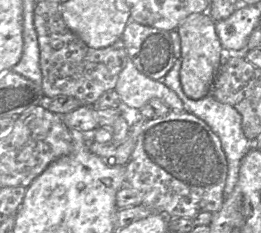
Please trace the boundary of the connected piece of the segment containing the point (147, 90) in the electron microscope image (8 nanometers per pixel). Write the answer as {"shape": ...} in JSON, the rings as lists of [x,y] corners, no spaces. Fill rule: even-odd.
{"shape":[[[128,58],[125,67],[119,74],[115,91],[120,96],[122,104],[129,108],[140,109],[150,99],[162,100],[171,110],[186,111],[177,94],[157,81],[140,73],[134,63]]]}

